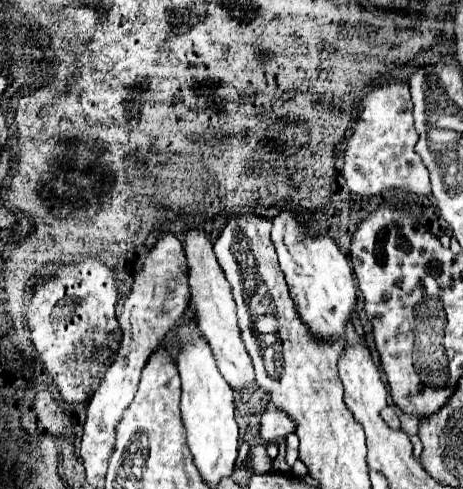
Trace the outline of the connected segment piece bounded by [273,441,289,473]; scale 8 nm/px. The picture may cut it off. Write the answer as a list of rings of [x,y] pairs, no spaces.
[[[285,441],[279,443],[279,455],[273,459],[273,471],[289,473],[289,467],[287,467],[287,463],[285,463]]]

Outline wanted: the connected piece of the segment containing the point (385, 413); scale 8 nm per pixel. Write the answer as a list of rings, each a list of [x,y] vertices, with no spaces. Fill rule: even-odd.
[[[387,406],[381,412],[381,416],[389,427],[395,430],[400,430],[400,420],[398,412],[392,406]]]

